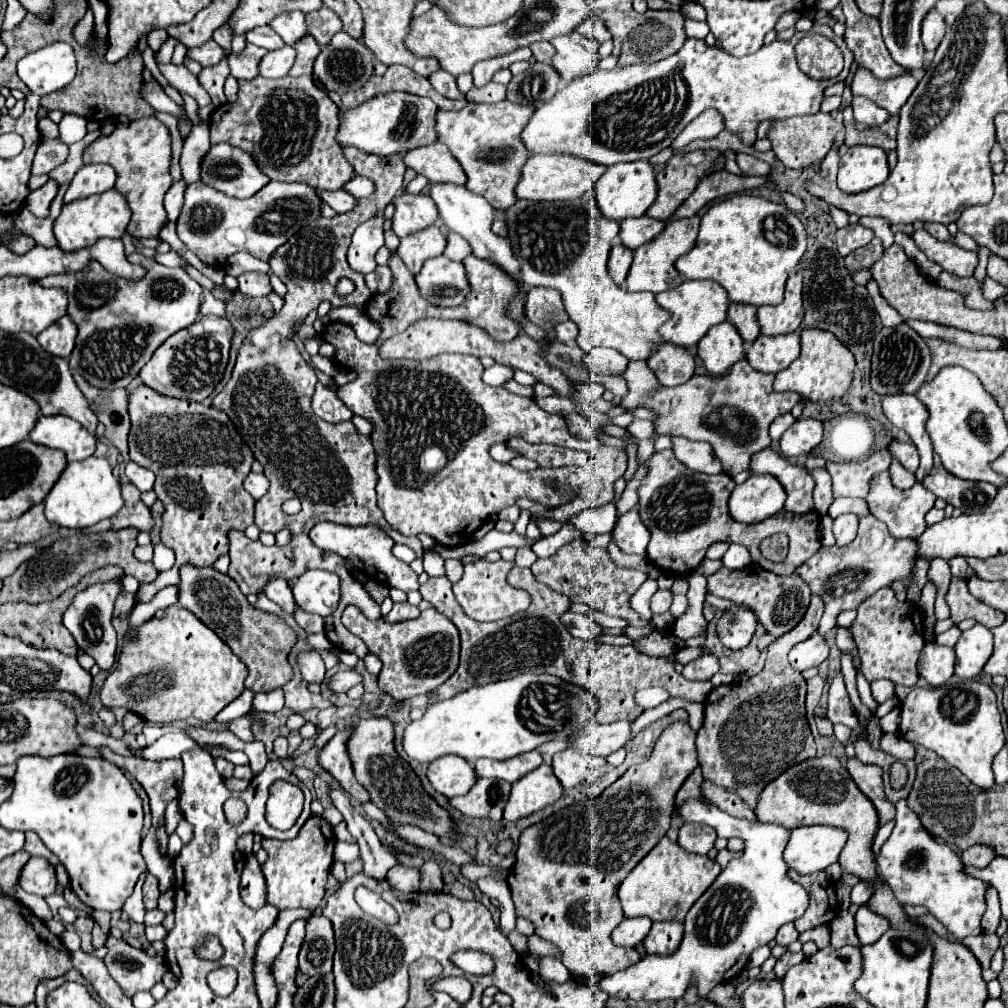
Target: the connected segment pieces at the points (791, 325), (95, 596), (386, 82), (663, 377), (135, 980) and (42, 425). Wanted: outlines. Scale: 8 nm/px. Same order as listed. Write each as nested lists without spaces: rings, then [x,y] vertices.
[[[791,275],[785,287],[783,303],[775,307],[759,307],[757,319],[763,335],[783,335],[795,333],[803,321],[803,297],[801,297],[801,277]]]
[[[115,577],[107,583],[91,585],[89,589],[77,593],[75,599],[71,601],[69,609],[63,613],[63,625],[75,637],[79,649],[83,649],[87,655],[95,657],[95,661],[101,669],[111,669],[113,661],[115,661],[117,637],[115,637],[115,629],[111,625],[111,619],[113,619],[115,601],[121,593],[123,593],[123,577]]]
[[[391,65],[391,67],[387,67],[387,71],[383,73],[383,75],[373,75],[373,77],[369,77],[369,81],[361,87],[361,89],[355,89],[355,91],[349,91],[349,93],[345,93],[343,95],[343,107],[341,107],[341,111],[345,111],[345,109],[351,109],[353,105],[359,105],[359,103],[363,103],[363,101],[367,101],[369,97],[373,97],[375,93],[385,93],[385,91],[405,91],[405,93],[413,93],[413,95],[421,95],[421,97],[429,97],[429,99],[433,99],[435,103],[437,103],[437,107],[439,109],[463,109],[465,105],[467,105],[467,99],[447,99],[447,97],[441,97],[431,85],[429,85],[429,81],[425,79],[425,77],[421,77],[421,75],[417,75],[417,73],[413,73],[413,69],[409,69],[409,67],[405,67],[405,65]]]
[[[665,341],[649,357],[647,365],[657,375],[661,385],[675,387],[675,385],[685,383],[693,375],[695,357],[691,351]]]
[[[109,937],[105,945],[109,953],[105,955],[103,963],[127,997],[133,997],[137,991],[149,991],[167,971],[163,957],[151,957],[143,949],[135,949],[123,939]]]
[[[65,415],[39,417],[29,439],[37,445],[65,451],[69,463],[91,457],[97,445],[97,439],[83,425]]]

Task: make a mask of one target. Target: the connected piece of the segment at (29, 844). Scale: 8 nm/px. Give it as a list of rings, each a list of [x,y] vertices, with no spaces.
[[[29,831],[29,833],[25,833],[25,851],[29,853],[29,855],[33,855],[33,857],[45,857],[51,865],[57,865],[59,863],[59,859],[39,841],[39,837],[33,833],[33,831]]]

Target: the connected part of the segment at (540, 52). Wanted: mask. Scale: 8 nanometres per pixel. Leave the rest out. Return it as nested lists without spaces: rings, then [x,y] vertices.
[[[537,41],[537,43],[533,43],[531,51],[533,51],[533,57],[537,61],[545,61],[545,63],[549,63],[551,57],[553,57],[553,53],[555,53],[555,49],[553,49],[553,45],[549,41]]]

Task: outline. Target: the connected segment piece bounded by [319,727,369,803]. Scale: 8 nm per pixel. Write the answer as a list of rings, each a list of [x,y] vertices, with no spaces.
[[[347,727],[343,733],[337,733],[321,751],[319,751],[319,765],[331,773],[339,785],[349,793],[353,795],[357,801],[365,803],[369,801],[369,793],[365,791],[363,785],[357,783],[355,775],[353,775],[353,769],[351,769],[351,761],[349,761],[349,755],[347,755],[347,749],[345,749],[345,741],[349,737],[349,731],[351,727]]]

